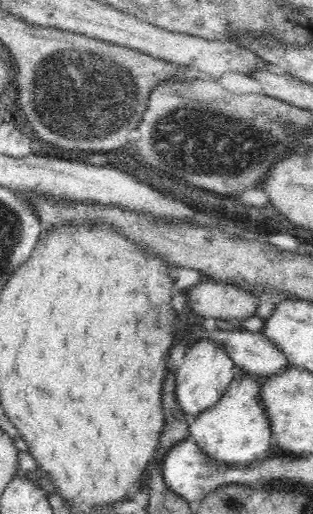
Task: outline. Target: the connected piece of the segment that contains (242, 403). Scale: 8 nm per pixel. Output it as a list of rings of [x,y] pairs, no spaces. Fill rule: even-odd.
[[[253,377],[233,379],[213,408],[189,421],[189,438],[200,446],[210,460],[227,466],[243,466],[258,462],[267,450],[273,448],[273,433],[260,399],[260,384]]]

